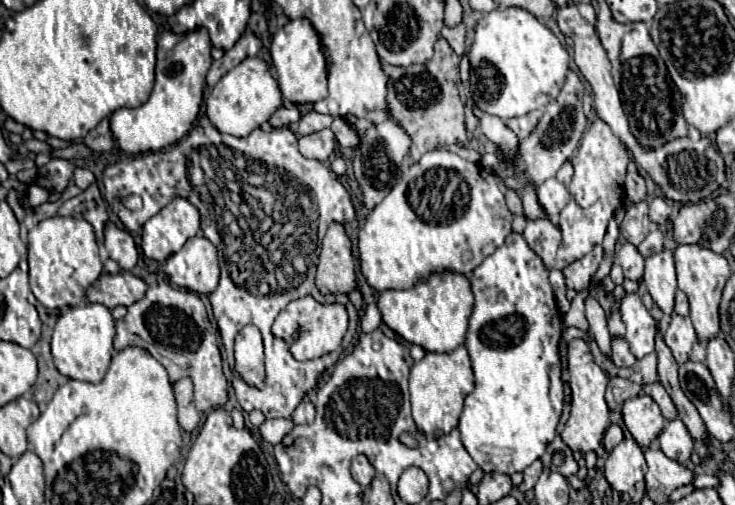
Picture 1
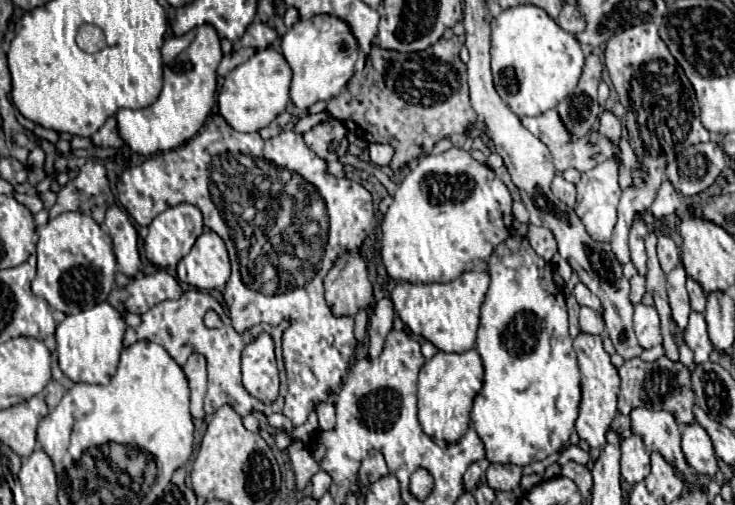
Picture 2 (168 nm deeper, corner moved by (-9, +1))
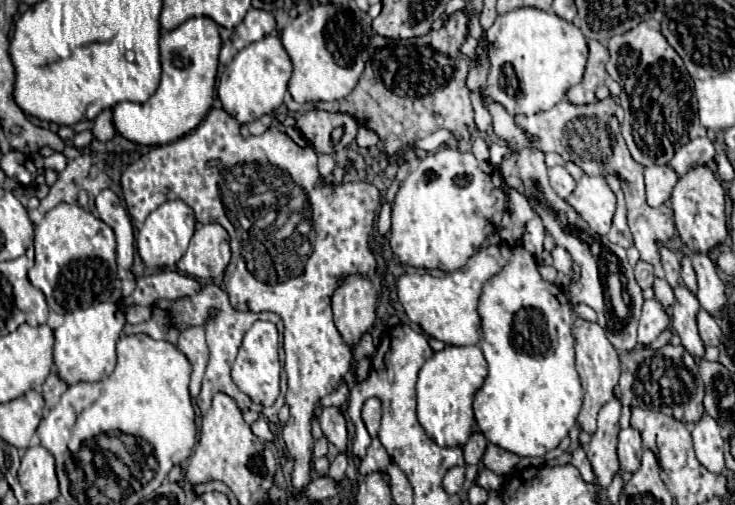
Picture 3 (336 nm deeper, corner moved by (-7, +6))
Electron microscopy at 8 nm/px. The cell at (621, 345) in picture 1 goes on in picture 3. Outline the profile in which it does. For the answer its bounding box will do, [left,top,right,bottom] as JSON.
[467,14,643,350]

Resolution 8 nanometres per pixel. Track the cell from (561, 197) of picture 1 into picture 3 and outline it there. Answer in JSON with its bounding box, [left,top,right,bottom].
[549,166,575,198]

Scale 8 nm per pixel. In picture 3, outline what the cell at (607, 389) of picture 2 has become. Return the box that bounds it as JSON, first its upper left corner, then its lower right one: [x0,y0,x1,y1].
[573,318,621,434]

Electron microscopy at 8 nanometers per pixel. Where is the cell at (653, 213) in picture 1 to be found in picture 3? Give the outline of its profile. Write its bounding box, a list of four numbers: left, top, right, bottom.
[645,166,679,206]

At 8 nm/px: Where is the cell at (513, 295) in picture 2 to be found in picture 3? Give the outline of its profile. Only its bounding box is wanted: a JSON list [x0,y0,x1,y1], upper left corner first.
[475,244,583,456]

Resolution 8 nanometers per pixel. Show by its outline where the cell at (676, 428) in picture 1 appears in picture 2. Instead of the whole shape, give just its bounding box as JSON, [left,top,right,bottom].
[683,423,719,477]

